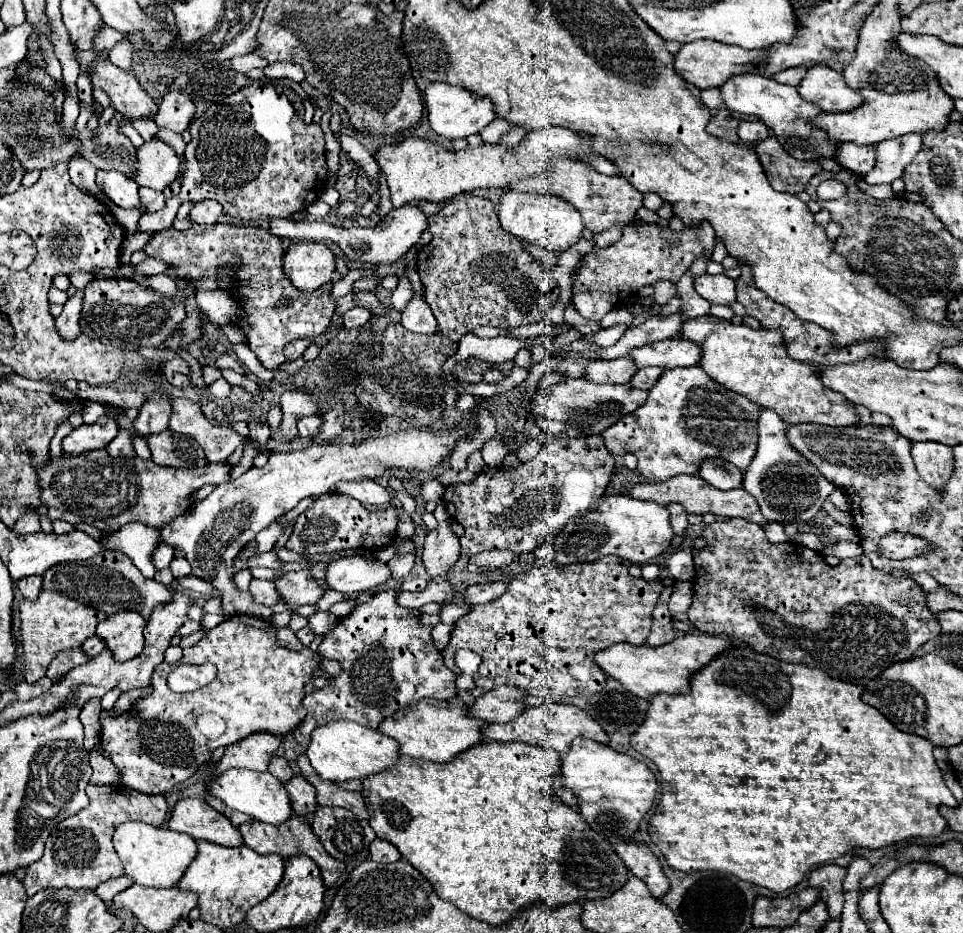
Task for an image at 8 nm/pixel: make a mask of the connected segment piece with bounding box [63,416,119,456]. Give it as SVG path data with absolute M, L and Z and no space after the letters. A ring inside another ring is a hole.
M101 416L95 424L87 426L79 426L75 428L65 440L63 440L63 450L67 454L87 454L91 450L101 450L105 448L115 436L117 436L117 424L107 418L107 416Z

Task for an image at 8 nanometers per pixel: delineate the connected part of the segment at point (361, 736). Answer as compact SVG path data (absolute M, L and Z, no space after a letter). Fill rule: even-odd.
M329 722L313 732L307 756L315 772L329 782L347 782L353 778L367 778L371 774L379 774L383 770L391 770L395 762L399 762L399 744L381 734L379 730L371 730L359 726L357 722Z

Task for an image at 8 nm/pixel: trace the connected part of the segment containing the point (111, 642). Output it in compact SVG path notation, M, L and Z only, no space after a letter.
M119 612L97 626L97 636L105 642L117 662L125 662L143 650L145 626L147 622L139 618L139 614Z

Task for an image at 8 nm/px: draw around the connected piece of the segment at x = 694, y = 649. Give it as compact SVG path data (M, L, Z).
M683 634L677 636L673 642L665 646L631 646L631 644L615 644L599 654L595 654L595 662L615 680L623 682L627 690L631 690L639 698L651 698L655 694L687 694L691 690L691 674L695 670L701 670L707 666L711 660L715 660L719 654L729 650L733 646L731 640L721 638L721 636L707 636L707 634Z

